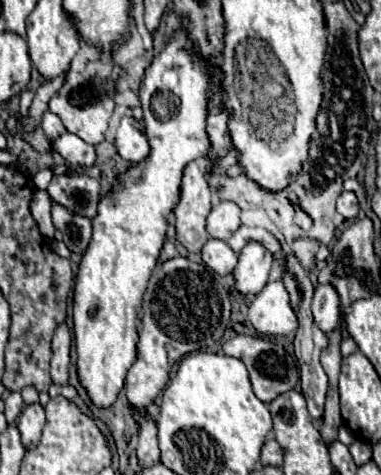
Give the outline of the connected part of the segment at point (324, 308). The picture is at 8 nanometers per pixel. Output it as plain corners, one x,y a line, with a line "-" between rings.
319,285
315,289
311,311
313,311
315,325
321,331
331,333
341,323
341,301
337,289
333,285

